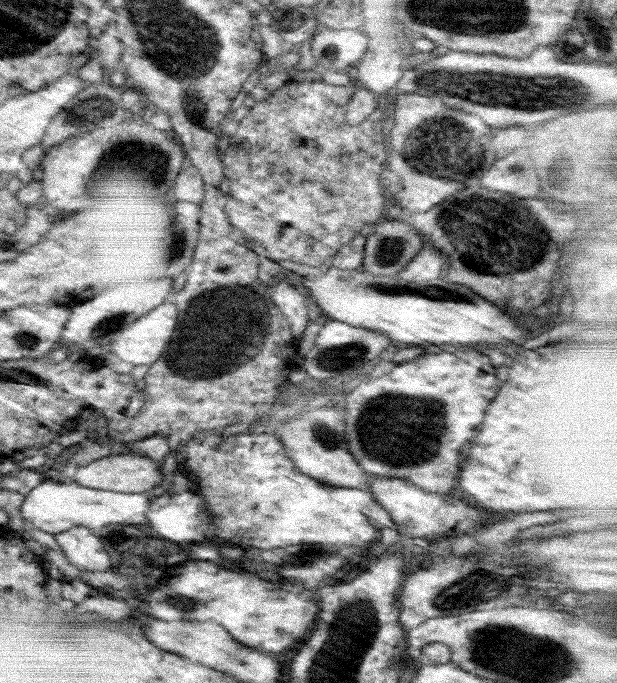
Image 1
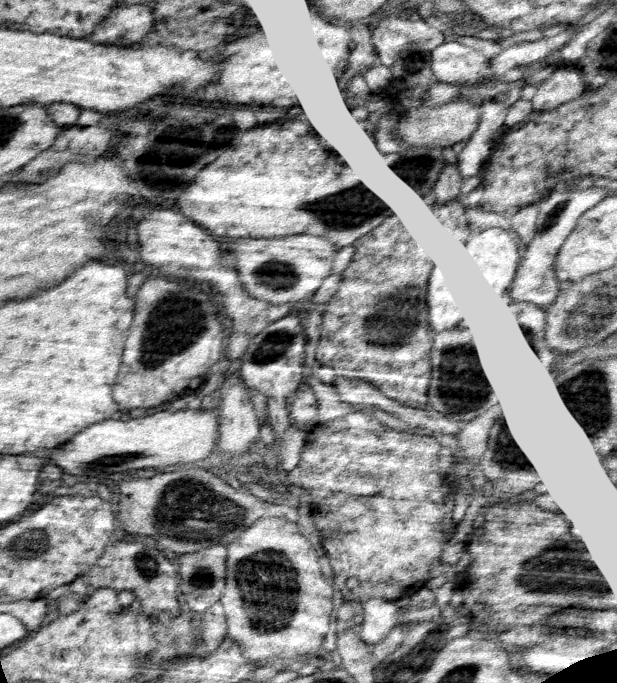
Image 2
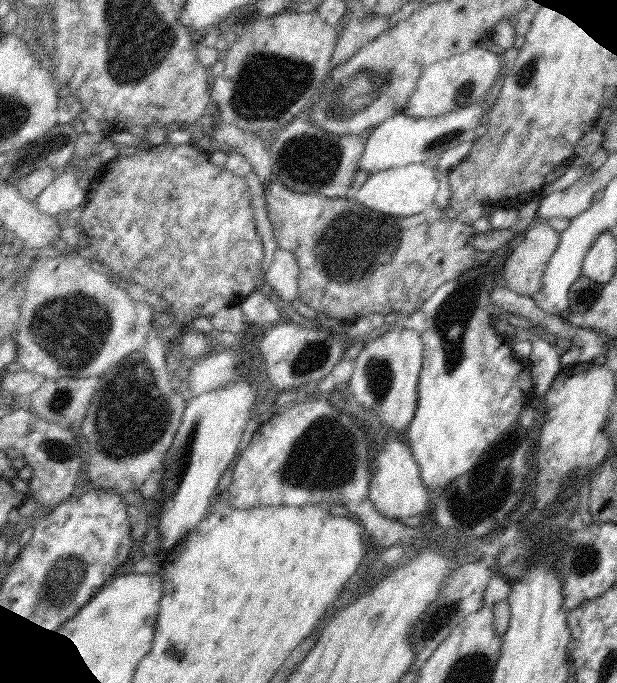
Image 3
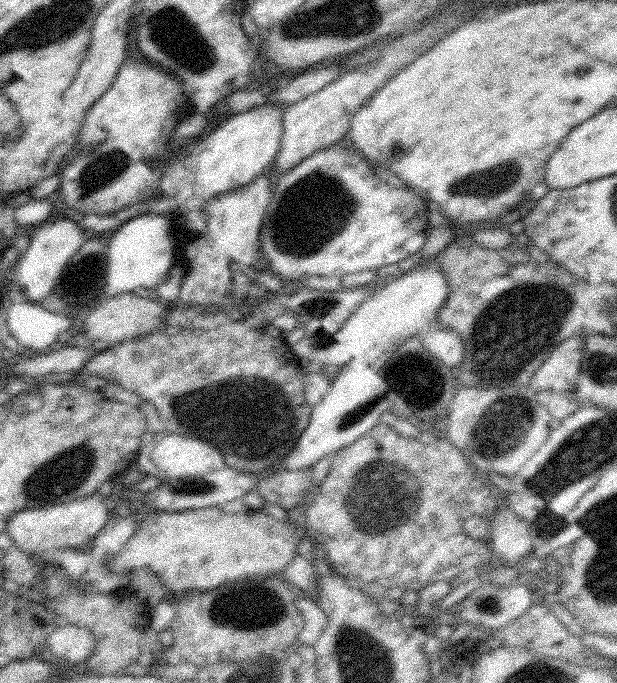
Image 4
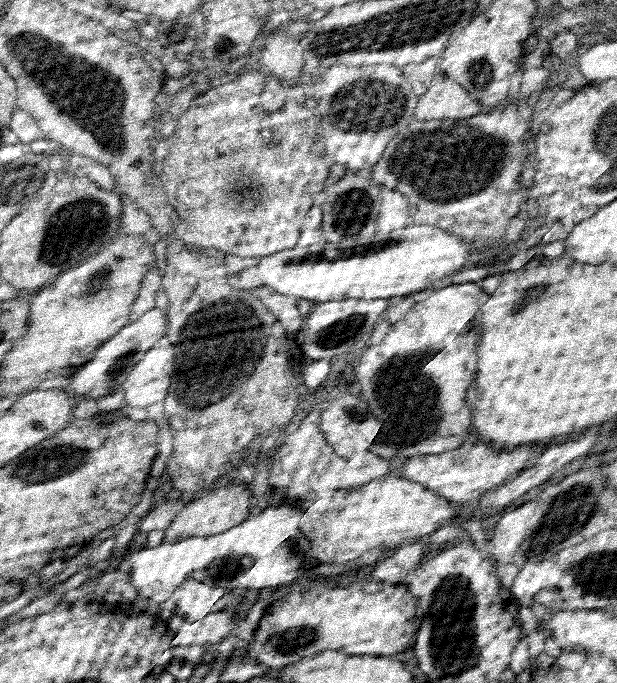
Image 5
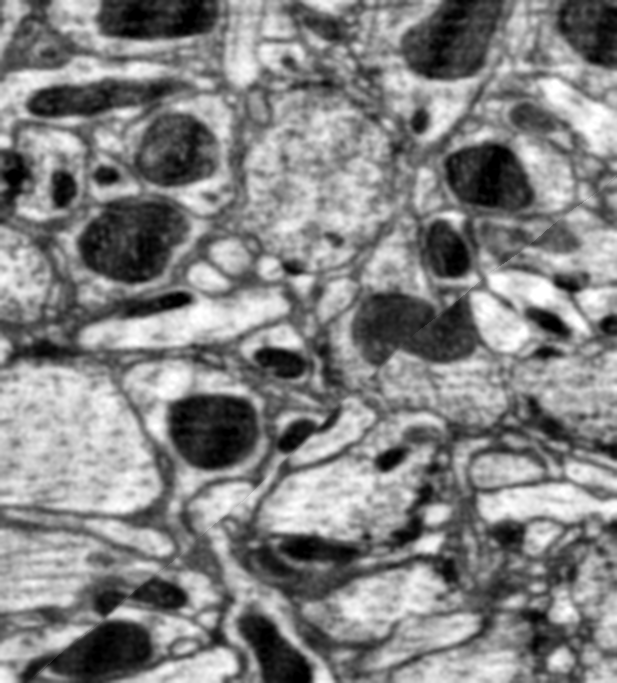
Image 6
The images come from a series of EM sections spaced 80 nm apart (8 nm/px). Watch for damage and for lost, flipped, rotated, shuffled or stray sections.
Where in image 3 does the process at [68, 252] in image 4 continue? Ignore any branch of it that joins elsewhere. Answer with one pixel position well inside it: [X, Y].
[600, 262]

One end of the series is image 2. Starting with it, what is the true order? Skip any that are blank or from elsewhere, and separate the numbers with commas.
2, 3, 6, 1, 5, 4

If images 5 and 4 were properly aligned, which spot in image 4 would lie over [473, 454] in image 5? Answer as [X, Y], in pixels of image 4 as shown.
[326, 130]

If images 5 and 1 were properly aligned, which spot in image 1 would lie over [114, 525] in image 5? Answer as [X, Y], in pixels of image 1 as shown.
[33, 451]

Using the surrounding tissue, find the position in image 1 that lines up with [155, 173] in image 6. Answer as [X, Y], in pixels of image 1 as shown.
[464, 168]

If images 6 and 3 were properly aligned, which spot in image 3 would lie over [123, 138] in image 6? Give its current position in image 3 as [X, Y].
[35, 369]

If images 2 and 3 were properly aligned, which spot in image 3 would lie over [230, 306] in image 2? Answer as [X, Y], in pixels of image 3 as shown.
[344, 406]

